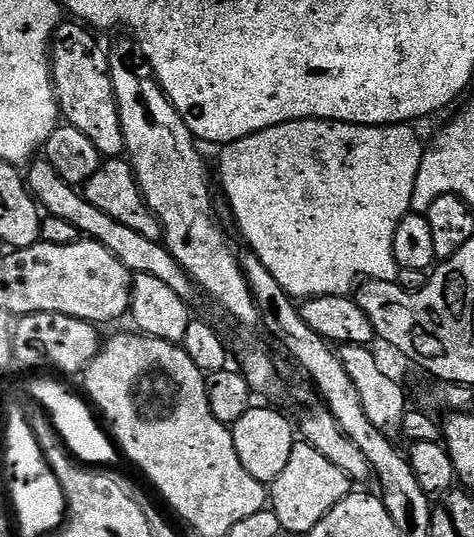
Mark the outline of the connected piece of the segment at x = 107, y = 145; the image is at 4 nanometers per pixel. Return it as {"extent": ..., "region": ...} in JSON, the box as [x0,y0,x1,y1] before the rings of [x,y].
{"extent":[50,20,125,160],"region":[[[74,20],[63,21],[52,43],[50,71],[54,74],[54,96],[65,125],[84,132],[102,154],[103,159],[118,160],[125,155],[124,132],[112,88],[110,55],[85,25]]]}

